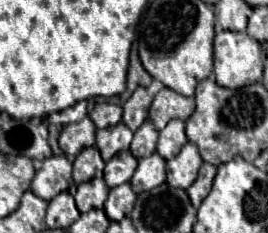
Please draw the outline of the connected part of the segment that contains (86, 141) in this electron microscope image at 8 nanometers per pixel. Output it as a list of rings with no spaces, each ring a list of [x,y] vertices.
[[[86,116],[84,120],[80,120],[76,124],[68,124],[62,130],[62,134],[60,134],[60,148],[64,150],[64,154],[76,156],[82,148],[88,148],[88,146],[94,144],[94,136],[96,136],[96,126]]]

